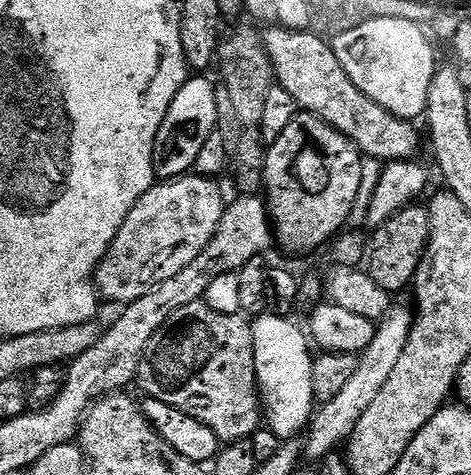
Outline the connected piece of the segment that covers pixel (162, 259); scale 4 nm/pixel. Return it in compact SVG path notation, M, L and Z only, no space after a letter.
M187 174L177 180L156 182L143 196L138 199L136 206L124 218L124 226L110 243L109 250L98 264L98 269L92 277L98 289L98 295L103 301L111 300L117 306L125 306L136 298L144 298L148 290L160 286L160 282L168 282L168 278L176 278L184 266L196 262L202 251L212 242L216 230L226 212L227 201L222 200L222 192L217 188L213 179L205 176Z

